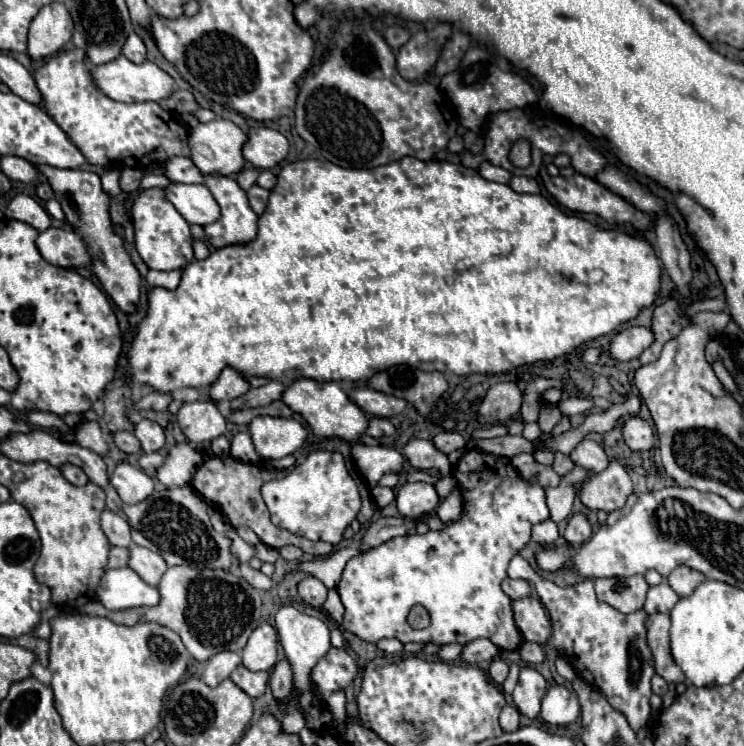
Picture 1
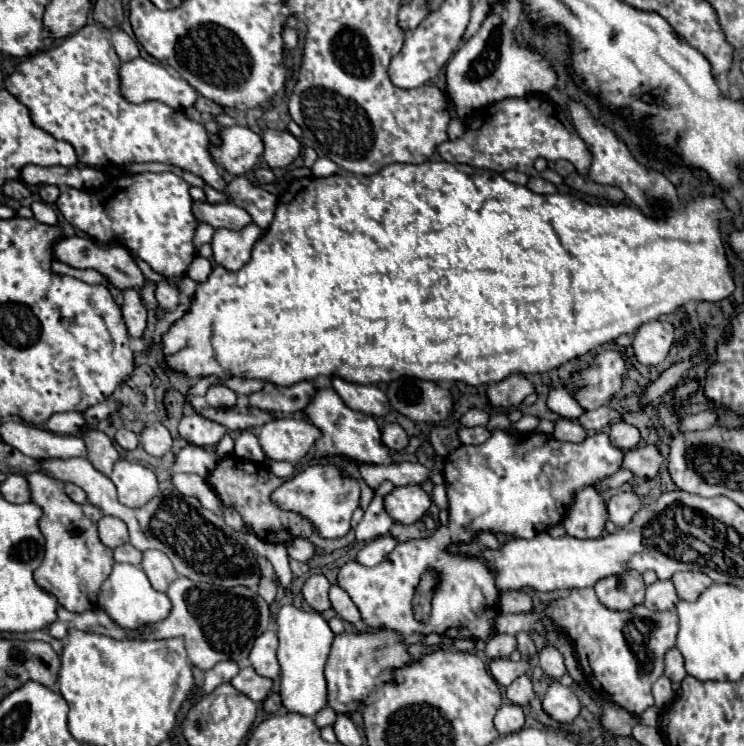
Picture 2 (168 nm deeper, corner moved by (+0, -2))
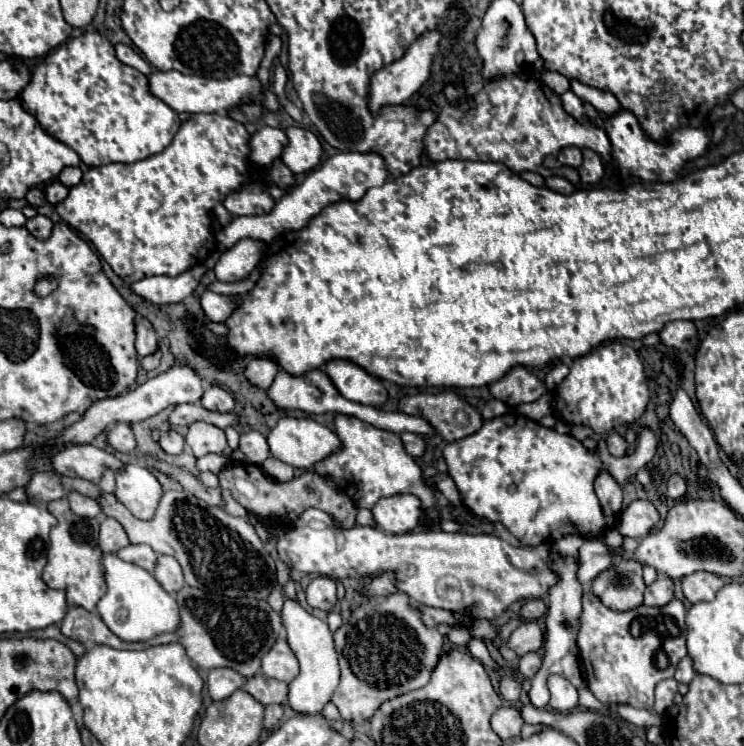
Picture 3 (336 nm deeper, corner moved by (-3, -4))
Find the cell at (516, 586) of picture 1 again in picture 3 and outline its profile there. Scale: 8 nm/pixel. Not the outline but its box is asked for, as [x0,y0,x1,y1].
[521,599,547,619]

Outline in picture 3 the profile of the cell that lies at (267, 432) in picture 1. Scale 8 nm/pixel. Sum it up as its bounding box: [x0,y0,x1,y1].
[267,417,341,469]

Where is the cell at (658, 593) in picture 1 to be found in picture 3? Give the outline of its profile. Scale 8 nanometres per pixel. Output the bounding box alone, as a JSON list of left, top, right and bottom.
[645,577,673,607]

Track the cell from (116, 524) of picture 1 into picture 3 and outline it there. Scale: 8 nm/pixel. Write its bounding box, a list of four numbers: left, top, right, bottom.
[99,517,129,553]

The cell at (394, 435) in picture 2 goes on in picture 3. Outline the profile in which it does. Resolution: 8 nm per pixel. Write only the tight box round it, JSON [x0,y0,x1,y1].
[401,433,425,457]

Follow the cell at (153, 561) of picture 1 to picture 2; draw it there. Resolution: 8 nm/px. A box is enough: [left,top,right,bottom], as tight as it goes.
[142,551,178,591]

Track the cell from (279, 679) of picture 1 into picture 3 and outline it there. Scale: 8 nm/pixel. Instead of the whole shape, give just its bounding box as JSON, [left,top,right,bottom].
[265,705,283,729]

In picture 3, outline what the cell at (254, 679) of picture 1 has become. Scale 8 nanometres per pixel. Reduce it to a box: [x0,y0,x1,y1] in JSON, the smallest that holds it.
[243,673,289,705]

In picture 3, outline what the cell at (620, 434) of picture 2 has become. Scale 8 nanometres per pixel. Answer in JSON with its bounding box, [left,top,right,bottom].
[605,433,627,457]

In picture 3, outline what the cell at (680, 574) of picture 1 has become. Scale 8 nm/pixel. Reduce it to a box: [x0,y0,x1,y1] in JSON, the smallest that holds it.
[683,571,725,603]

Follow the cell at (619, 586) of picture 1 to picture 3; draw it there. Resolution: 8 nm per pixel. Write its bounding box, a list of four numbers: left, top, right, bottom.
[591,559,645,611]

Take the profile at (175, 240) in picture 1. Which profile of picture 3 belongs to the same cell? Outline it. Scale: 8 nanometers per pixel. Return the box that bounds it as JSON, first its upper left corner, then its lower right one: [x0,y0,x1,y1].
[57,113,295,283]

